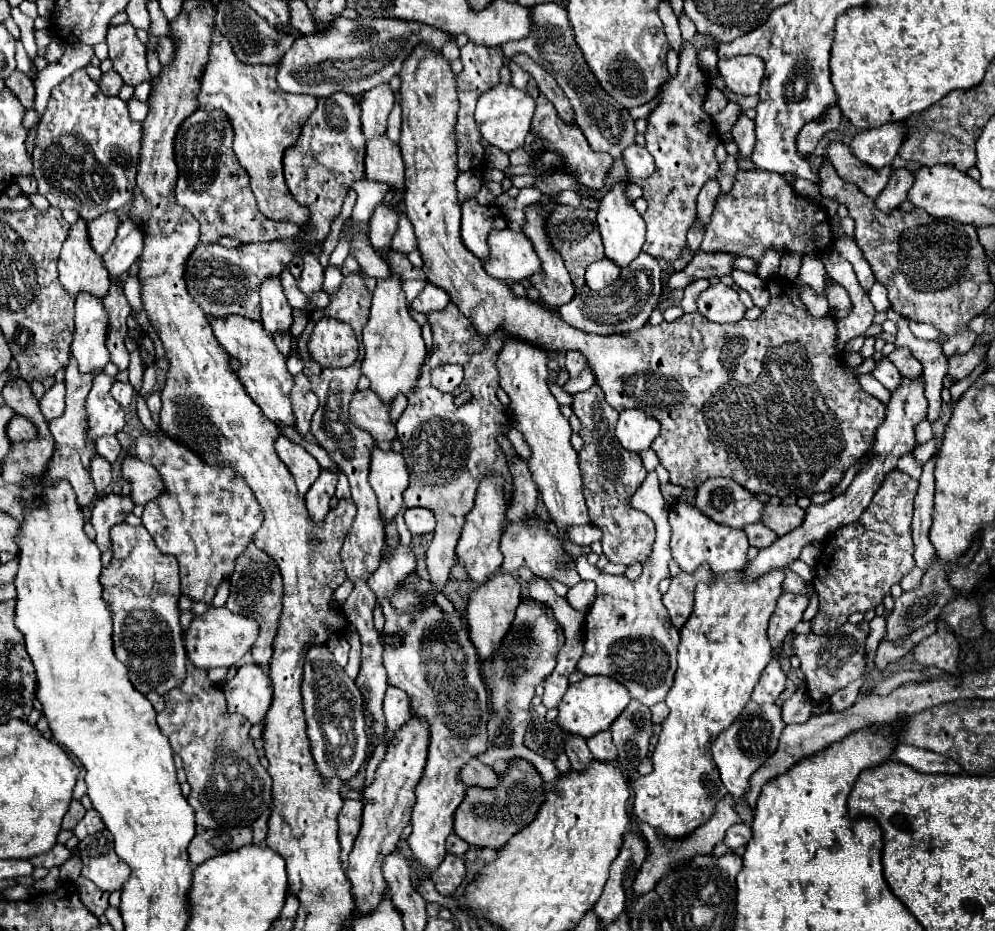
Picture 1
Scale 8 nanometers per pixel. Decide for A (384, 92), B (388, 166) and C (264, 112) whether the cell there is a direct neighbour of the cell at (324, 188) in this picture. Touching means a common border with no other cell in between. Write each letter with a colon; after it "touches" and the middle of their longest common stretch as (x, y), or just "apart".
A: touches (360, 124)
B: touches (363, 160)
C: touches (283, 167)

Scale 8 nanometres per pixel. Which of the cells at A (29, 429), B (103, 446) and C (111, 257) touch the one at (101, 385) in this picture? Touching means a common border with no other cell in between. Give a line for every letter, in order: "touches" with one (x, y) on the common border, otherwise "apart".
A: apart
B: touches (104, 435)
C: apart

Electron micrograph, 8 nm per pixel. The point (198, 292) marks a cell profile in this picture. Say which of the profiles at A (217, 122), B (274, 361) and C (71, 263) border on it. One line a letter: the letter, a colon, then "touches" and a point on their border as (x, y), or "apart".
A: touches (269, 241)
B: touches (234, 315)
C: apart

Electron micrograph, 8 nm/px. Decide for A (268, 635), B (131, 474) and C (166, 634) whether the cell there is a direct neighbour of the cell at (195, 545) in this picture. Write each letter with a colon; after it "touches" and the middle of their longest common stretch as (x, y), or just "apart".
A: touches (237, 557)
B: touches (160, 477)
C: touches (165, 553)

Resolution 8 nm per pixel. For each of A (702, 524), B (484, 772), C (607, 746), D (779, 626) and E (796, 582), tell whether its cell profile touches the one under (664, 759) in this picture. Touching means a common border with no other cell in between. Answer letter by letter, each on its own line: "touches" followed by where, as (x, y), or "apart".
A: touches (729, 572)
B: apart
C: apart
D: touches (769, 619)
E: touches (783, 579)

